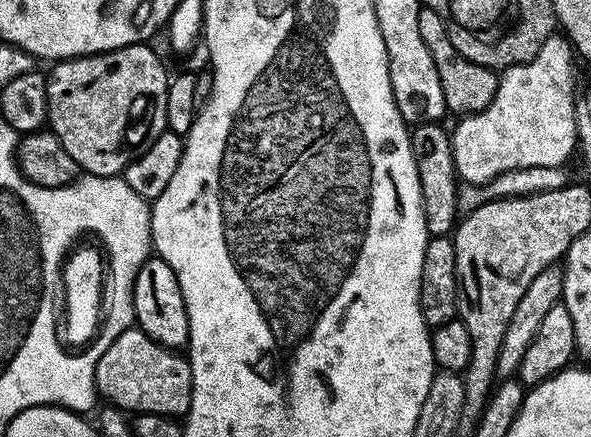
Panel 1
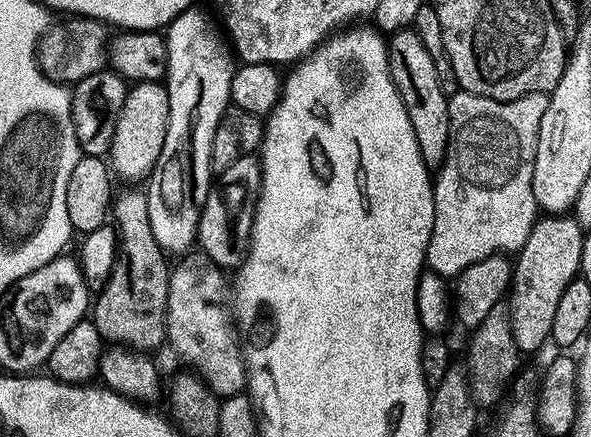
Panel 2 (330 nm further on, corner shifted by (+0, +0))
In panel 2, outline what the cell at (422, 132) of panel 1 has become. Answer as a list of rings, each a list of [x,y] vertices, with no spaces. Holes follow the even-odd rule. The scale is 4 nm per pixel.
[[[406,27],[398,32],[393,32],[387,37],[386,43],[388,45],[388,69],[400,95],[400,101],[406,106],[406,114],[410,114],[410,126],[414,126],[414,138],[418,138],[418,150],[429,169],[439,169],[440,164],[444,161],[450,138],[449,93],[444,92],[442,86],[438,86],[438,70],[434,70],[434,58],[430,58],[430,50],[426,50],[426,46],[422,46],[422,38],[418,38],[415,30]]]

